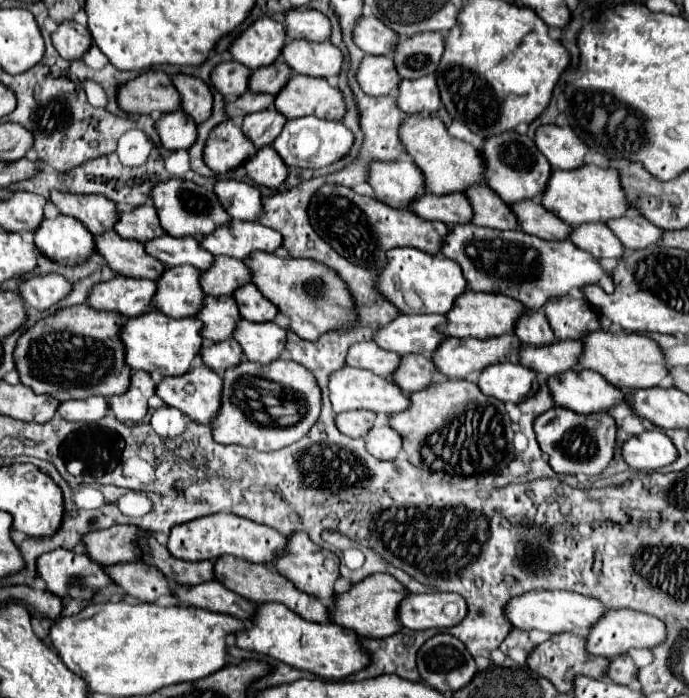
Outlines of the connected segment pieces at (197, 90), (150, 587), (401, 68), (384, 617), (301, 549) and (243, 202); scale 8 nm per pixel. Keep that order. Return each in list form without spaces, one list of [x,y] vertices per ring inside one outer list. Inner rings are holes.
[[[175,75],[173,85],[181,95],[181,109],[193,117],[195,123],[205,121],[211,115],[213,107],[213,95],[205,81],[193,77],[193,75]]]
[[[117,563],[107,567],[107,573],[129,597],[157,601],[161,595],[171,595],[171,585],[165,581],[165,575],[159,577],[159,571],[147,563]]]
[[[423,31],[395,45],[395,67],[401,79],[417,79],[437,69],[443,55],[443,35]]]
[[[375,573],[363,579],[361,583],[353,585],[351,591],[337,595],[337,603],[335,603],[335,609],[331,611],[331,619],[337,625],[349,627],[357,635],[367,639],[389,637],[401,629],[401,623],[397,619],[397,607],[401,605],[401,599],[405,599],[405,595],[409,595],[409,591],[401,583],[397,583],[397,579],[385,573]]]
[[[295,533],[289,541],[289,551],[277,559],[275,567],[281,575],[285,575],[289,581],[293,581],[301,591],[319,597],[323,601],[335,599],[335,581],[339,579],[339,557],[333,551],[327,551],[319,545],[315,545],[305,533]]]
[[[217,179],[213,187],[221,205],[229,211],[231,219],[237,221],[257,221],[261,213],[261,195],[253,185],[235,181],[235,179]]]

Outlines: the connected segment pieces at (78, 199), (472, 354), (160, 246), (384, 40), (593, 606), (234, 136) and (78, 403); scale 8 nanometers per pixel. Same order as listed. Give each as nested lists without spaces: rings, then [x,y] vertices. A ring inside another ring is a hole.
[[[51,191],[51,203],[63,213],[79,219],[93,235],[113,231],[117,221],[115,203],[103,195],[77,195],[65,191]]]
[[[515,333],[513,335],[501,335],[497,339],[453,339],[453,337],[445,337],[445,343],[441,343],[441,347],[437,347],[437,351],[433,351],[433,365],[447,379],[463,379],[467,373],[481,371],[493,363],[501,363],[501,361],[519,363],[517,351],[519,351],[519,339]]]
[[[157,237],[145,243],[145,251],[153,255],[157,261],[173,267],[173,265],[193,265],[199,271],[205,271],[213,265],[213,255],[205,251],[197,239],[193,237]]]
[[[361,15],[353,27],[353,41],[369,55],[391,55],[393,45],[397,43],[397,35],[377,17]]]
[[[529,591],[521,597],[515,597],[507,603],[505,615],[507,619],[517,627],[517,629],[539,629],[539,631],[549,631],[549,633],[579,633],[579,635],[587,635],[593,627],[593,623],[597,623],[597,619],[601,619],[601,615],[605,615],[605,609],[609,611],[609,607],[605,603],[601,603],[599,599],[581,595],[581,593],[571,593],[571,591]]]
[[[223,121],[209,133],[205,141],[205,165],[215,171],[215,175],[225,175],[231,169],[243,165],[249,157],[255,155],[253,143],[241,133],[241,129],[231,121]]]
[[[93,397],[93,399],[71,399],[57,407],[57,413],[67,421],[97,421],[103,419],[109,409],[107,399]]]

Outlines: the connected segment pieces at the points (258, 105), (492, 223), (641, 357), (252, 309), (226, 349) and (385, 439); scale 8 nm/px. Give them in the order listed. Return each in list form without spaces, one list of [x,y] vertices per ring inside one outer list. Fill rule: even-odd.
[[[245,91],[245,95],[237,97],[235,101],[227,101],[225,103],[225,113],[227,117],[231,117],[233,121],[241,121],[245,115],[255,113],[255,111],[263,111],[269,109],[273,105],[273,95],[265,95],[265,93],[253,93],[253,91]]]
[[[473,187],[473,191],[465,191],[465,195],[469,195],[469,203],[473,203],[473,225],[491,229],[517,229],[517,219],[509,205],[503,203],[489,187]]]
[[[593,331],[593,335],[585,335],[585,339],[579,341],[585,347],[585,351],[581,351],[579,367],[601,373],[611,385],[619,389],[655,387],[663,377],[667,377],[665,359],[659,345],[645,335],[625,331]]]
[[[253,283],[239,287],[233,293],[233,299],[239,305],[241,317],[245,317],[249,321],[257,321],[257,323],[259,321],[273,321],[277,315],[277,307],[271,301],[267,301]]]
[[[225,339],[221,343],[209,343],[201,347],[201,355],[197,355],[201,363],[205,363],[209,369],[223,375],[229,367],[235,367],[241,363],[241,347],[233,343],[233,339]]]
[[[373,427],[365,435],[367,451],[377,459],[395,459],[401,451],[401,435],[391,427]]]

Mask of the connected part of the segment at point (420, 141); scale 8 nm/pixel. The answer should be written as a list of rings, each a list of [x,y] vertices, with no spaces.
[[[409,115],[405,123],[401,123],[401,143],[405,143],[405,151],[425,175],[425,187],[431,193],[447,195],[455,191],[465,191],[475,183],[483,183],[485,165],[479,151],[473,145],[451,137],[439,117]]]

